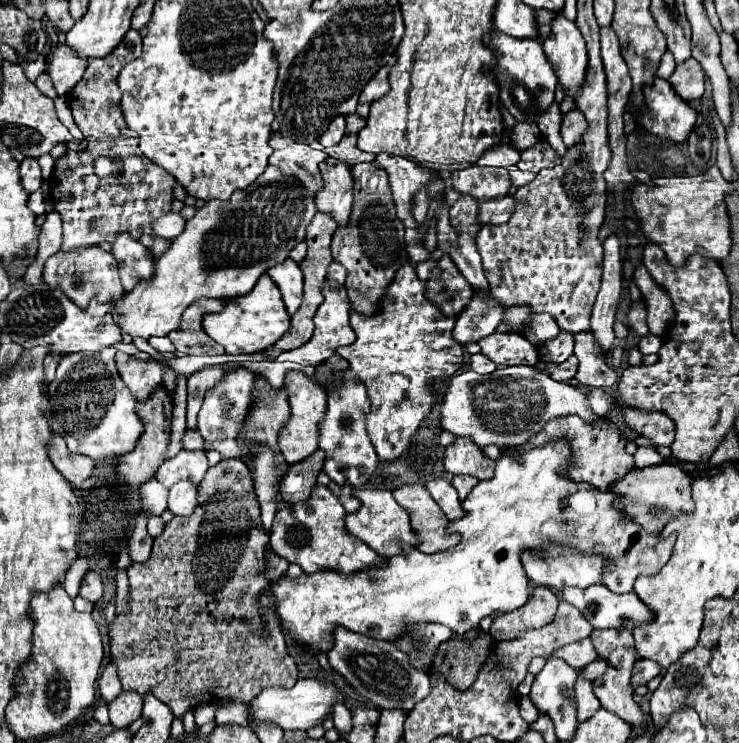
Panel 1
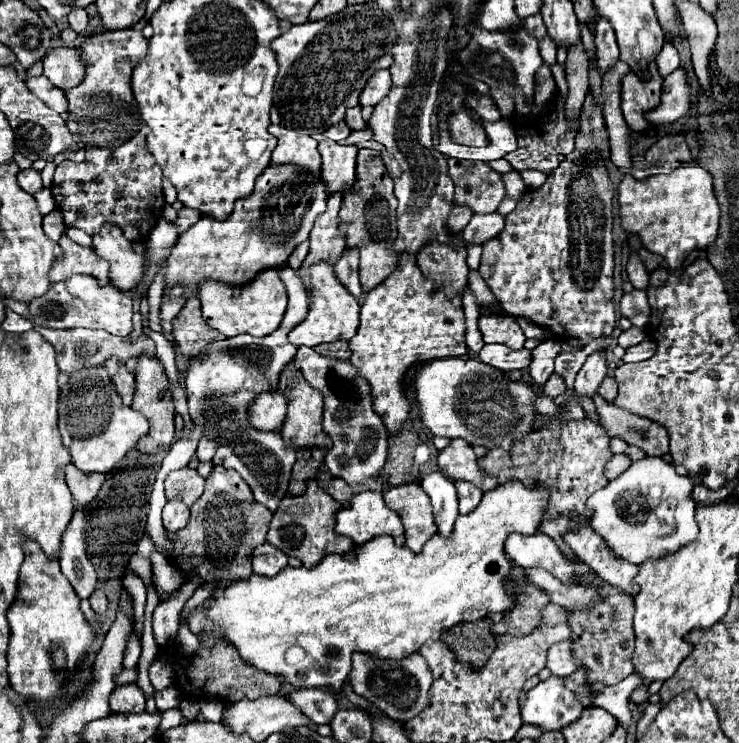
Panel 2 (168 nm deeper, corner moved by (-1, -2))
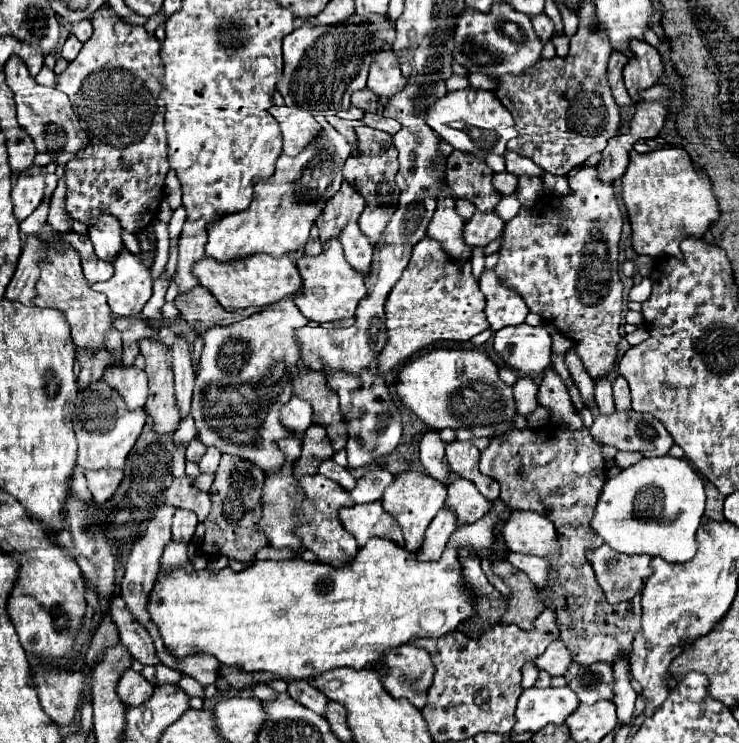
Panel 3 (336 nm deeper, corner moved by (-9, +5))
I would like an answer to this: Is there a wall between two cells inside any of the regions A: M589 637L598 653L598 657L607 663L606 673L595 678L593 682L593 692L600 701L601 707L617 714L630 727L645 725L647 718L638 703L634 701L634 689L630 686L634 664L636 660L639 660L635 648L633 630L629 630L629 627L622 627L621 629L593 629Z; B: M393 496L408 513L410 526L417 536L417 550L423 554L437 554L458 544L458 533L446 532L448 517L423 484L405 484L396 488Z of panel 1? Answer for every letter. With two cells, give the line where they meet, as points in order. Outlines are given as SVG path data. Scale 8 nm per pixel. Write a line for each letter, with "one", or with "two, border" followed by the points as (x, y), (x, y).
A: one
B: one

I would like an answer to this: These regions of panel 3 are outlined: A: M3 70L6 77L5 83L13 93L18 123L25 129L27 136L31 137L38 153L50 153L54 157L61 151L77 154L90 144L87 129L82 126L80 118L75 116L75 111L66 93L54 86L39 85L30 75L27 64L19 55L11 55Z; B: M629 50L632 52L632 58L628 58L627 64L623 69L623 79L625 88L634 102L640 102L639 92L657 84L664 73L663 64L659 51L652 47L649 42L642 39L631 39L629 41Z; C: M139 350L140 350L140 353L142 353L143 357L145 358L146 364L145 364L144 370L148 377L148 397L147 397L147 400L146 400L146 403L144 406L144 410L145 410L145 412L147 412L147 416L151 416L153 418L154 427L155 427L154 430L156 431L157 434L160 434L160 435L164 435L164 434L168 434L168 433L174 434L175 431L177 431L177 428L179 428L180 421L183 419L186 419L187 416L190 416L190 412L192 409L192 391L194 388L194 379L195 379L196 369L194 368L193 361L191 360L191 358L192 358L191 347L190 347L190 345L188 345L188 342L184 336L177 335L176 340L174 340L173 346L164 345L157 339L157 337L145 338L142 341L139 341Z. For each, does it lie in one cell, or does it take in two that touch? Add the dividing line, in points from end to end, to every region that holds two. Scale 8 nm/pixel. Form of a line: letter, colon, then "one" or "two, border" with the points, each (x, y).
A: one
B: one
C: two, border (170, 346), (174, 399), (182, 419)

